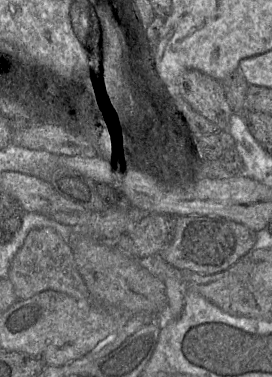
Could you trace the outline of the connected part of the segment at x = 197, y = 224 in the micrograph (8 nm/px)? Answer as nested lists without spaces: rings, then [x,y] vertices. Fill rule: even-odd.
[[[201,215],[174,216],[172,240],[158,254],[169,265],[179,270],[189,270],[200,275],[213,275],[227,270],[254,250],[256,232],[243,224]]]

